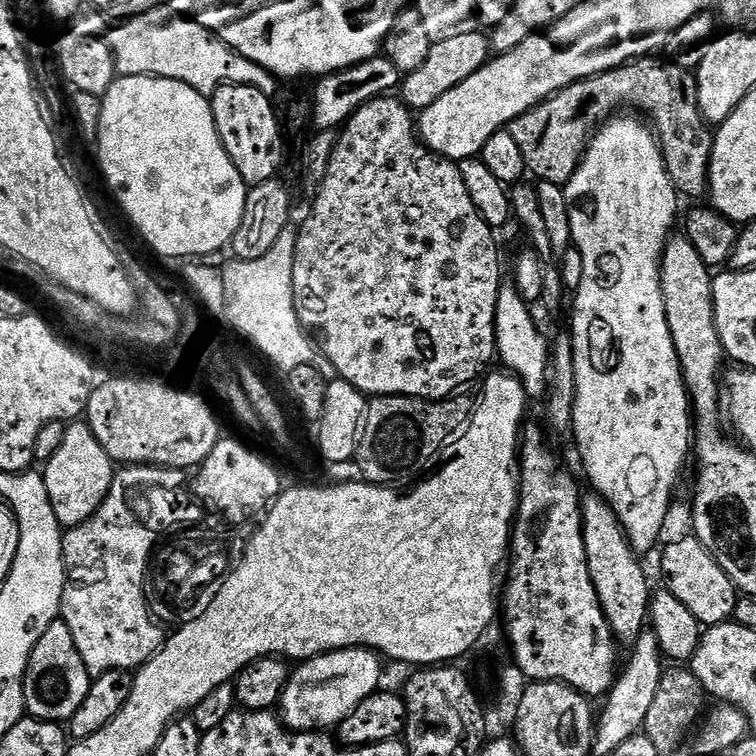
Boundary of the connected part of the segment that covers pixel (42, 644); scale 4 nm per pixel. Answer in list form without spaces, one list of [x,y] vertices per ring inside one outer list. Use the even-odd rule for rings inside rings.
[[[56,619],[28,654],[28,665],[24,671],[24,706],[27,715],[33,720],[71,721],[78,706],[82,706],[82,701],[86,699],[92,682],[93,677],[88,675],[86,662],[82,662],[82,654],[78,654],[78,646],[74,646],[70,626],[66,626],[63,619]]]

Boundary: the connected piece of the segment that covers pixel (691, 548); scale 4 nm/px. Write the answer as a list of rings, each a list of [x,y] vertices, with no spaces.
[[[689,538],[674,541],[664,552],[664,576],[668,579],[667,591],[672,592],[674,598],[678,598],[678,602],[682,602],[682,606],[686,606],[686,610],[690,610],[690,614],[694,614],[694,618],[700,620],[701,625],[727,624],[735,617],[738,589],[726,574],[726,570],[718,566],[716,559],[709,554],[706,546],[702,546],[700,540]]]

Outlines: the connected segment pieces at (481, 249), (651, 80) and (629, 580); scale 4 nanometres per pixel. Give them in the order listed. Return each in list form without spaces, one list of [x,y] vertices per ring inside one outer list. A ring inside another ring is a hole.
[[[391,95],[380,96],[363,104],[351,116],[336,137],[326,178],[313,200],[316,201],[312,204],[308,221],[299,225],[297,248],[294,250],[294,302],[301,326],[314,341],[319,355],[332,363],[335,375],[372,398],[413,396],[419,400],[447,400],[449,396],[459,393],[463,384],[476,379],[479,381],[485,375],[484,367],[497,355],[495,316],[502,285],[500,252],[492,237],[495,236],[494,230],[486,226],[486,222],[482,222],[482,214],[478,214],[478,210],[474,210],[474,202],[470,202],[466,182],[462,182],[459,163],[447,160],[445,156],[439,156],[437,152],[431,152],[427,148],[418,135],[418,124],[413,113],[404,105],[403,100]]]
[[[656,58],[633,60],[600,76],[580,80],[519,116],[510,125],[510,131],[514,142],[518,142],[518,150],[522,150],[525,169],[531,175],[533,172],[537,181],[567,184],[600,125],[607,124],[621,110],[635,110],[646,117],[655,132],[664,154],[664,165],[677,193],[703,197],[708,190],[714,132],[700,112],[695,75],[667,59],[652,59]]]
[[[589,494],[583,497],[582,518],[586,562],[590,566],[590,578],[594,582],[598,602],[606,614],[606,622],[617,641],[623,645],[626,643],[626,646],[633,645],[649,623],[654,595],[653,589],[648,589],[648,576],[640,565],[641,557],[633,550],[614,510],[601,496]]]

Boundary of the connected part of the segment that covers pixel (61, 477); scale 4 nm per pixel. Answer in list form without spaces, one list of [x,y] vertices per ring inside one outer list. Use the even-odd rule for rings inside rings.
[[[72,422],[64,429],[62,446],[43,465],[42,475],[46,482],[46,494],[50,494],[50,506],[54,506],[54,518],[58,518],[61,529],[77,528],[102,506],[112,488],[114,465],[102,450],[98,438],[90,430],[87,422]]]

